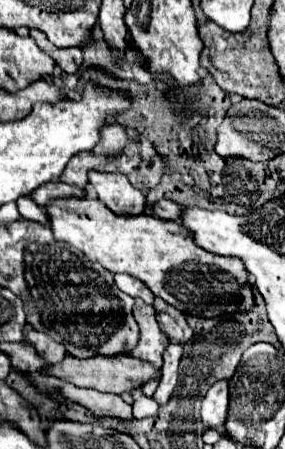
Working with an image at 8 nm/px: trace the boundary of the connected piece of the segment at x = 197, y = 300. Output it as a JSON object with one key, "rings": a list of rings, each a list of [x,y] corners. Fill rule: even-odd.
{"rings":[[[59,198],[45,206],[55,238],[67,242],[93,262],[103,264],[111,274],[131,274],[145,282],[155,296],[161,296],[171,306],[187,316],[213,318],[209,312],[235,314],[251,312],[255,306],[253,284],[239,258],[225,258],[197,246],[193,234],[179,222],[163,220],[151,214],[121,218],[113,214],[101,200]]]}

